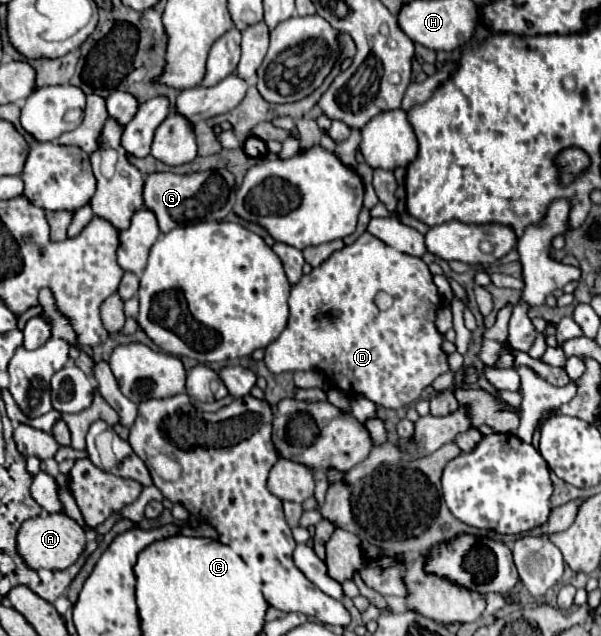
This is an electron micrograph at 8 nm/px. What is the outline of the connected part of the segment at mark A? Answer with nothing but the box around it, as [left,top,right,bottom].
[18,513,86,571]

